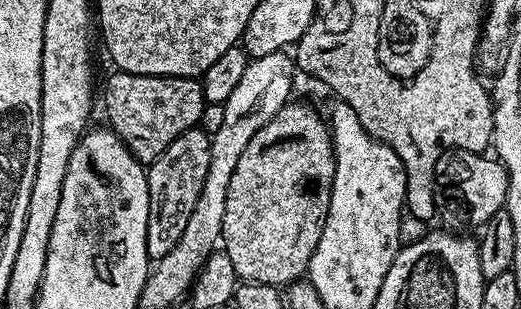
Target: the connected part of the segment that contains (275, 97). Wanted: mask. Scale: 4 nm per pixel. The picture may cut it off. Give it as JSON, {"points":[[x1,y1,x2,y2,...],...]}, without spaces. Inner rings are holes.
{"points":[[285,50,254,57,248,61,244,77,237,82,236,89,223,104,220,129,210,135,209,170,201,194,198,196,198,202,225,202,237,159,249,144,249,138,253,138,257,130,271,121,290,101,289,94,293,88,294,76,297,76,294,57]]}

